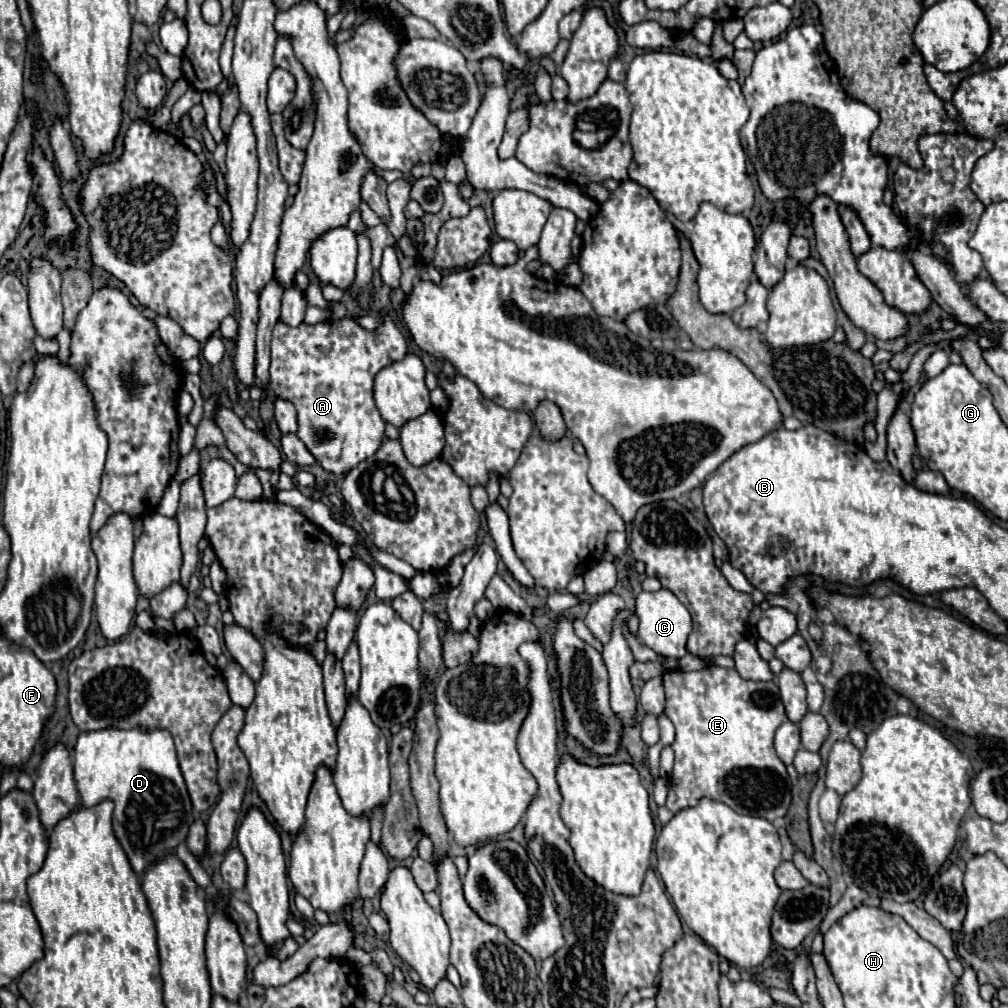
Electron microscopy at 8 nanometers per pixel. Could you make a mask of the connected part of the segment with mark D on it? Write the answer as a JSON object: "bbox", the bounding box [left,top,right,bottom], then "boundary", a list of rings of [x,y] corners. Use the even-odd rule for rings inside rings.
{"bbox":[74,728,194,874],"boundary":[[[102,728],[96,732],[82,732],[74,746],[74,778],[78,784],[78,792],[82,796],[82,806],[94,806],[106,798],[110,798],[116,804],[112,818],[114,832],[122,848],[126,850],[132,868],[138,874],[142,874],[144,868],[154,864],[158,858],[166,856],[168,852],[174,852],[176,846],[186,840],[188,828],[194,822],[194,810],[178,766],[176,748],[168,730],[154,728],[150,732],[144,732],[142,728]]]}

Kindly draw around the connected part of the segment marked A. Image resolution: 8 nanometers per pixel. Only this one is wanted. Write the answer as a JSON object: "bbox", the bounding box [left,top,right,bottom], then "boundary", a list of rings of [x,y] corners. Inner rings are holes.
{"bbox":[270,314,406,474],"boundary":[[[384,314],[380,320],[380,328],[376,332],[364,330],[352,318],[340,318],[332,322],[320,324],[300,324],[296,328],[284,324],[282,320],[276,322],[272,328],[272,342],[270,342],[270,386],[274,394],[282,400],[294,404],[298,412],[298,438],[306,444],[306,448],[318,458],[318,464],[334,474],[344,474],[358,466],[362,460],[370,458],[380,444],[384,442],[384,420],[376,410],[372,398],[372,384],[374,376],[388,364],[402,360],[406,354],[406,340],[396,324]]]}

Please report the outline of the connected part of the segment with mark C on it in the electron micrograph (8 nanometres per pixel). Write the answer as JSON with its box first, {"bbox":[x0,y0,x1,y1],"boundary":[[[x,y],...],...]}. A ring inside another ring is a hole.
{"bbox":[636,588,692,660],"boundary":[[[666,588],[658,592],[640,592],[636,596],[636,614],[640,620],[638,638],[652,648],[662,658],[676,658],[680,660],[686,654],[686,640],[692,632],[692,618],[688,608]]]}

